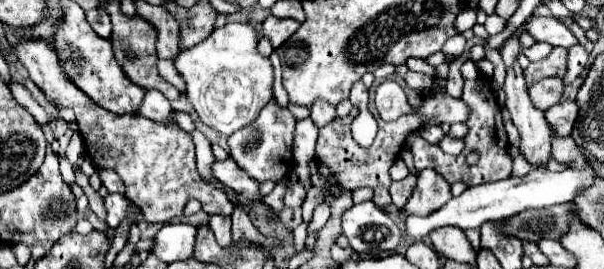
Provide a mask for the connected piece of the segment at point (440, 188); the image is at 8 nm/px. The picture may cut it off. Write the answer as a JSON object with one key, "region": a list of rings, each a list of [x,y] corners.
{"region":[[[432,169],[418,173],[418,183],[404,209],[406,215],[430,215],[450,201],[450,183]]]}

